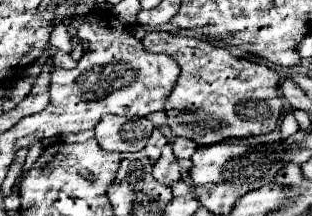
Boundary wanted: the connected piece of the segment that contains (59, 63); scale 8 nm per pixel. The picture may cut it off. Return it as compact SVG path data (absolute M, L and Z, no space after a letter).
M58 51L56 57L54 57L54 67L60 67L60 69L74 69L78 65L76 59L72 59L70 53L64 53L64 51Z

